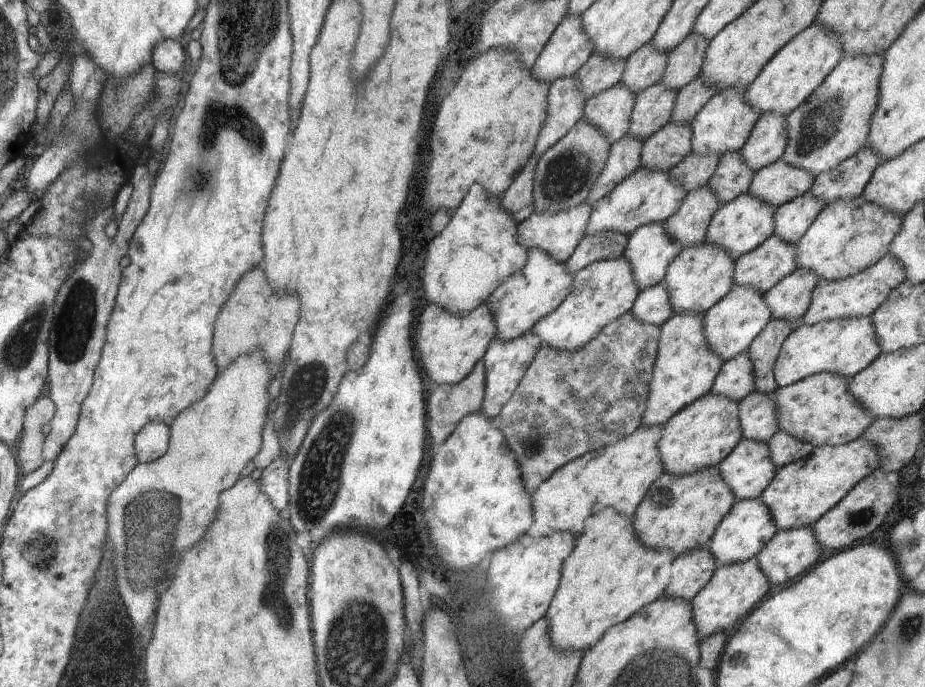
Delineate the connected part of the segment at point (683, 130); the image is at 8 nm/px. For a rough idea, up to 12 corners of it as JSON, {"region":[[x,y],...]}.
{"region":[[674,118],[643,141],[641,166],[669,171],[692,151]]}

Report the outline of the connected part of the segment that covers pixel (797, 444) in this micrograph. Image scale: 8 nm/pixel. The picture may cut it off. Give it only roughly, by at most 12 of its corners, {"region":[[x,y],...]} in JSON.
{"region":[[777,431],[766,442],[777,468],[806,459],[809,442]]}

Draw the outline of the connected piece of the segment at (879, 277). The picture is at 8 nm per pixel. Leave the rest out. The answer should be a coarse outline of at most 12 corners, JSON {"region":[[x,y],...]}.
{"region":[[890,252],[846,279],[820,279],[804,324],[871,314],[901,282]]}

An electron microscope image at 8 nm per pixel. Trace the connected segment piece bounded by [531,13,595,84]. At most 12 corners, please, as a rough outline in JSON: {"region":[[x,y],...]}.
{"region":[[564,16],[531,70],[552,84],[594,50],[581,16]]}

